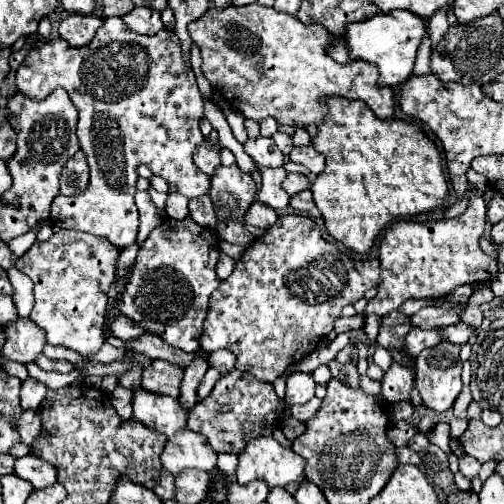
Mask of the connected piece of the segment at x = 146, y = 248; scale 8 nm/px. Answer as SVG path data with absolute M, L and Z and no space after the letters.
M164 218L164 222L150 232L136 256L132 278L120 298L120 312L124 316L128 314L128 318L138 322L150 334L160 336L172 348L196 352L200 348L198 338L202 336L208 298L220 286L220 278L214 270L220 256L216 244L216 232L198 226L192 218Z

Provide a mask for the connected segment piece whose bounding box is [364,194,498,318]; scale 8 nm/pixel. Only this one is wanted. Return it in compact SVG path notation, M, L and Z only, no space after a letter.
M472 194L470 196L470 206L462 216L450 218L450 220L440 220L440 222L396 222L392 224L384 240L380 244L380 286L376 298L372 298L364 310L364 316L368 314L388 314L390 310L398 310L406 300L410 298L438 298L450 292L456 286L462 284L478 284L478 282L490 282L496 272L498 272L498 262L484 254L478 246L480 236L484 234L486 226L486 204L482 200L482 194Z

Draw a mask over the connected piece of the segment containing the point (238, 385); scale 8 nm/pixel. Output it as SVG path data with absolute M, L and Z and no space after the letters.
M232 370L222 376L208 398L200 400L188 414L188 430L208 438L214 452L240 454L246 444L260 436L272 436L282 422L282 398L276 396L274 386L258 382L252 374Z

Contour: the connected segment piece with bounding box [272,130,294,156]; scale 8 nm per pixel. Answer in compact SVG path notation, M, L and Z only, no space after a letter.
M278 130L278 132L272 136L272 140L274 140L274 142L276 142L276 146L282 150L282 154L286 154L286 156L290 154L290 150L292 150L292 146L294 146L294 144L292 144L292 136L290 136L290 134L286 134L286 132L280 132L280 130Z

